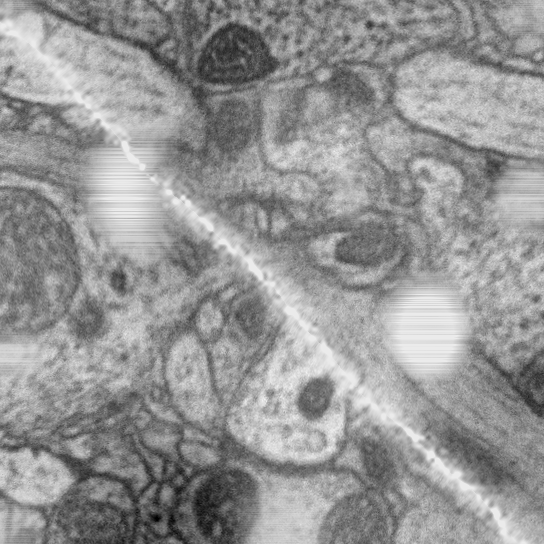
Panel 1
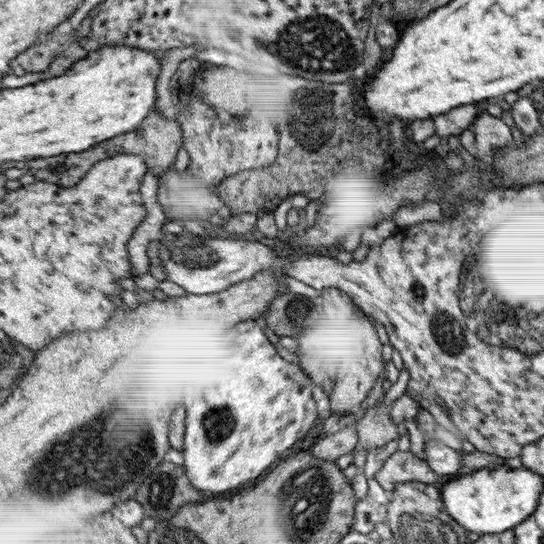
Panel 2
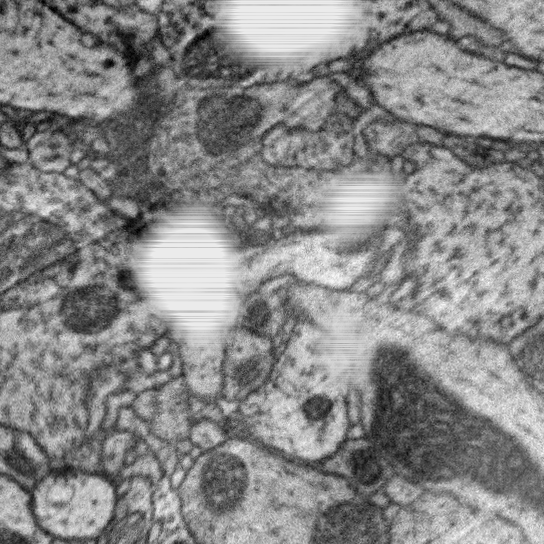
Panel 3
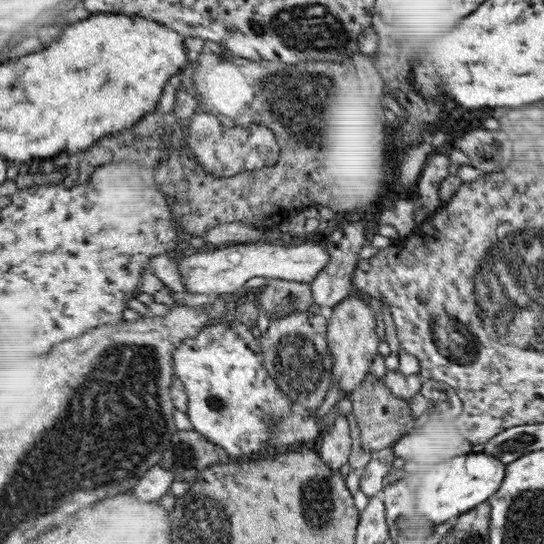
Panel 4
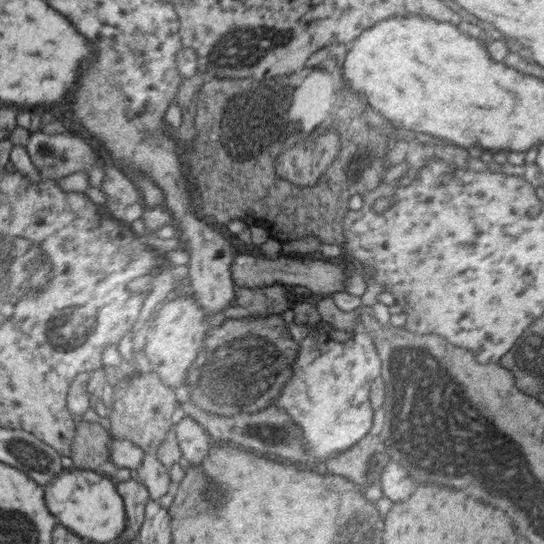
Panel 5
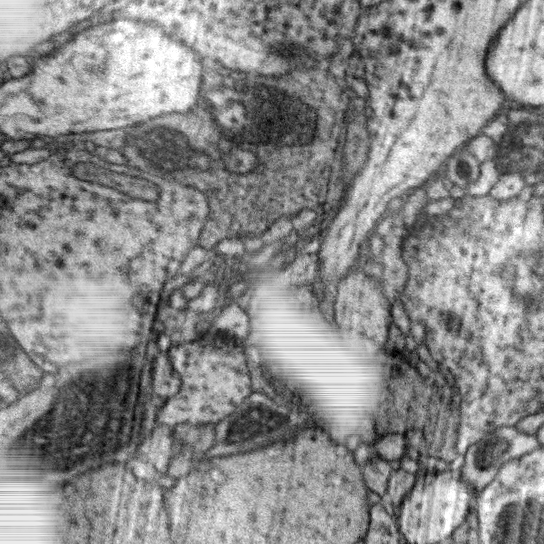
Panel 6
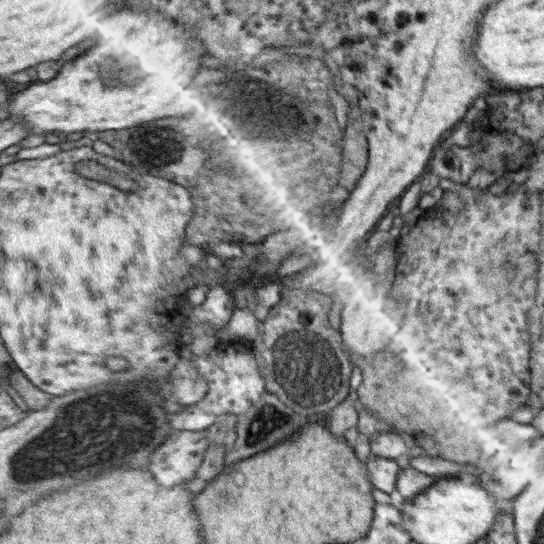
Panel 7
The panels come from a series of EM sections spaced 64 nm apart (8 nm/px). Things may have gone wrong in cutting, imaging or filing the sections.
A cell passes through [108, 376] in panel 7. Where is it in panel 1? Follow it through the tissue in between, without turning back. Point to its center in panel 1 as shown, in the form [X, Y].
[501, 280]

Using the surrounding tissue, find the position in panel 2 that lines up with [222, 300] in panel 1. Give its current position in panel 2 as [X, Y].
[320, 297]

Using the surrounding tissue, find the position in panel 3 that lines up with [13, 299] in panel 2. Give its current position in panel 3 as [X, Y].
[537, 293]

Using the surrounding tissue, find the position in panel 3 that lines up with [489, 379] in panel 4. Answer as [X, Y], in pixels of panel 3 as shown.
[49, 346]

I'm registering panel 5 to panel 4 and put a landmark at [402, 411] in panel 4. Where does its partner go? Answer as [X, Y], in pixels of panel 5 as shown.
[125, 413]

